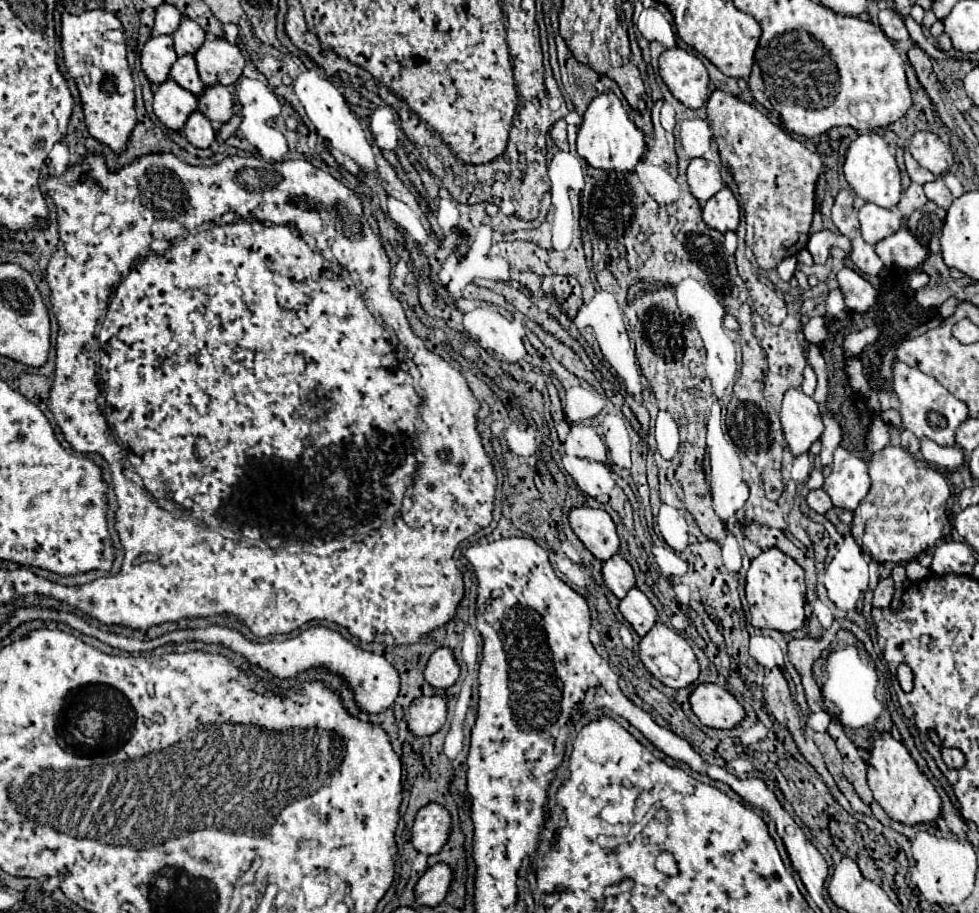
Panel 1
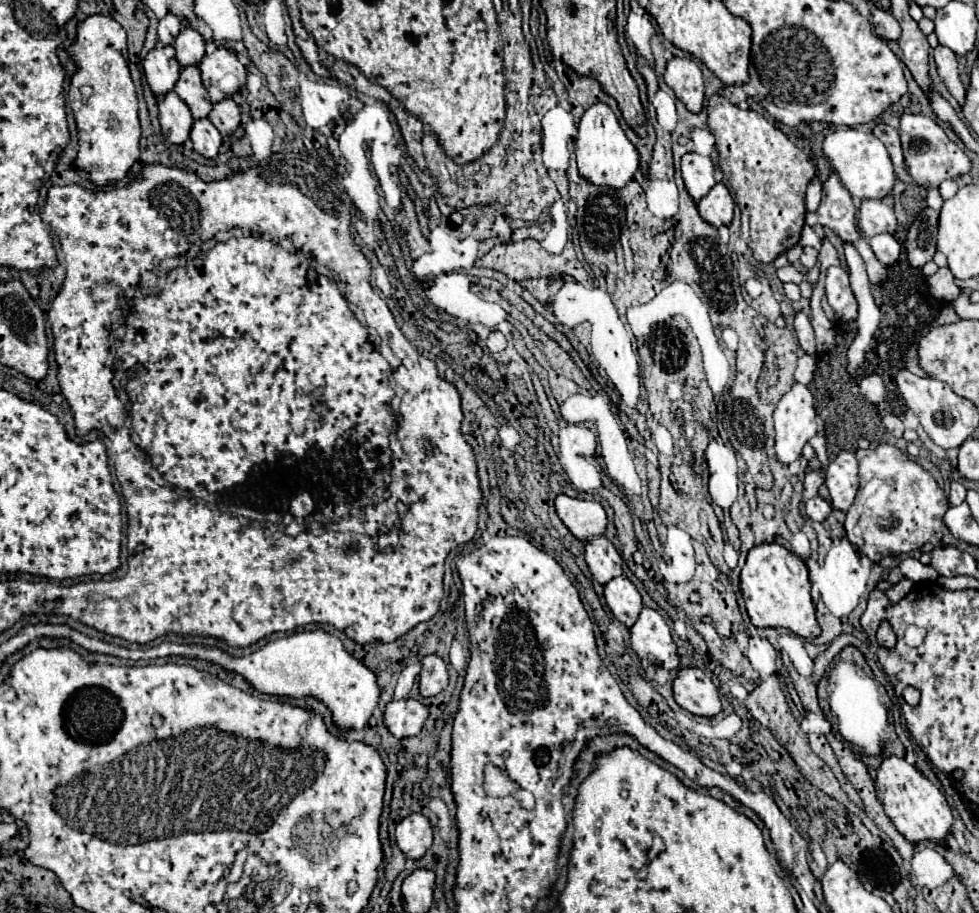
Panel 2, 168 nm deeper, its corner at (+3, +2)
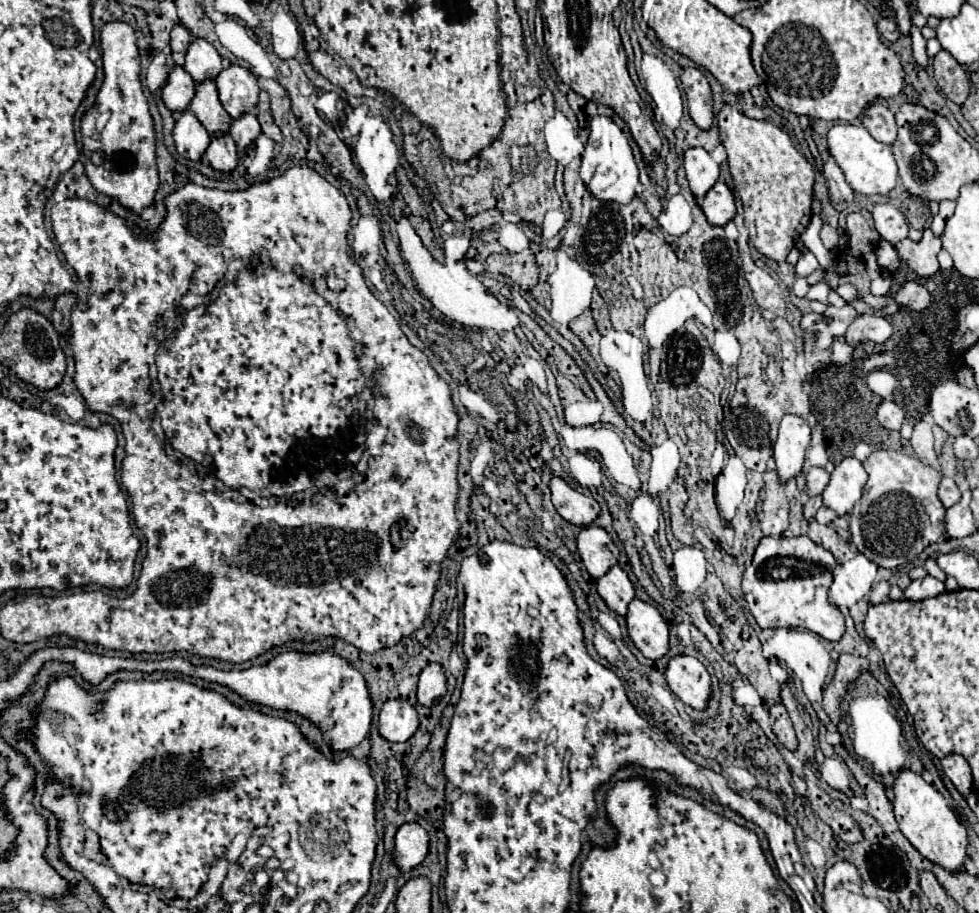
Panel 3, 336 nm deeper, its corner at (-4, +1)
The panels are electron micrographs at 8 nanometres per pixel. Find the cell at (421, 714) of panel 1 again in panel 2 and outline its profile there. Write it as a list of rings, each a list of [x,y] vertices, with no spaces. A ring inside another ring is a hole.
[[[402,699],[402,701],[390,701],[386,705],[384,723],[388,731],[398,737],[414,737],[422,731],[426,719],[428,719],[428,707],[422,705],[418,699]]]

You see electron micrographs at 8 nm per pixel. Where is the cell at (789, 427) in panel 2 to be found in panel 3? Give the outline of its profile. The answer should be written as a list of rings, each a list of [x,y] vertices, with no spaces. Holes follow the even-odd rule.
[[[783,416],[777,442],[773,444],[773,460],[777,464],[777,476],[781,484],[799,476],[805,460],[805,450],[809,448],[809,444],[811,430],[807,422],[799,416]]]

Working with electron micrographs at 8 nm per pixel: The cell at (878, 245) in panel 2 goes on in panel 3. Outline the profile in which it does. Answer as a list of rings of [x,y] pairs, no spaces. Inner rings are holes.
[[[883,240],[883,242],[879,244],[877,256],[879,256],[879,264],[881,264],[883,270],[887,270],[887,272],[895,272],[895,270],[899,268],[899,256],[897,256],[895,248],[893,248],[887,240]]]

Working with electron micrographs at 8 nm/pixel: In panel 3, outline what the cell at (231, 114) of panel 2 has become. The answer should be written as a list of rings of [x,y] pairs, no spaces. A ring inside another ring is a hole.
[[[245,114],[245,116],[241,116],[241,120],[235,120],[231,124],[229,134],[235,140],[237,148],[245,150],[257,140],[257,136],[261,134],[261,126],[253,114]]]

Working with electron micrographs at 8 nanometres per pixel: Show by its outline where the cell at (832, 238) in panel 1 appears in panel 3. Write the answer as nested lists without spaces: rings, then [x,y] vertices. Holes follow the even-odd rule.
[[[805,250],[805,252],[801,254],[801,258],[799,258],[799,262],[795,264],[797,276],[809,276],[809,274],[813,274],[813,272],[819,270],[819,268],[821,268],[821,266],[819,266],[817,258],[815,258],[809,250]]]

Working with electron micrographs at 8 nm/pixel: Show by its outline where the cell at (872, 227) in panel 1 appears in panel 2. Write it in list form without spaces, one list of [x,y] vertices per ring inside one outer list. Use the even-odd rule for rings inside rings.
[[[864,199],[858,211],[860,211],[858,227],[868,239],[878,235],[878,233],[894,233],[898,227],[894,209],[882,201]]]

